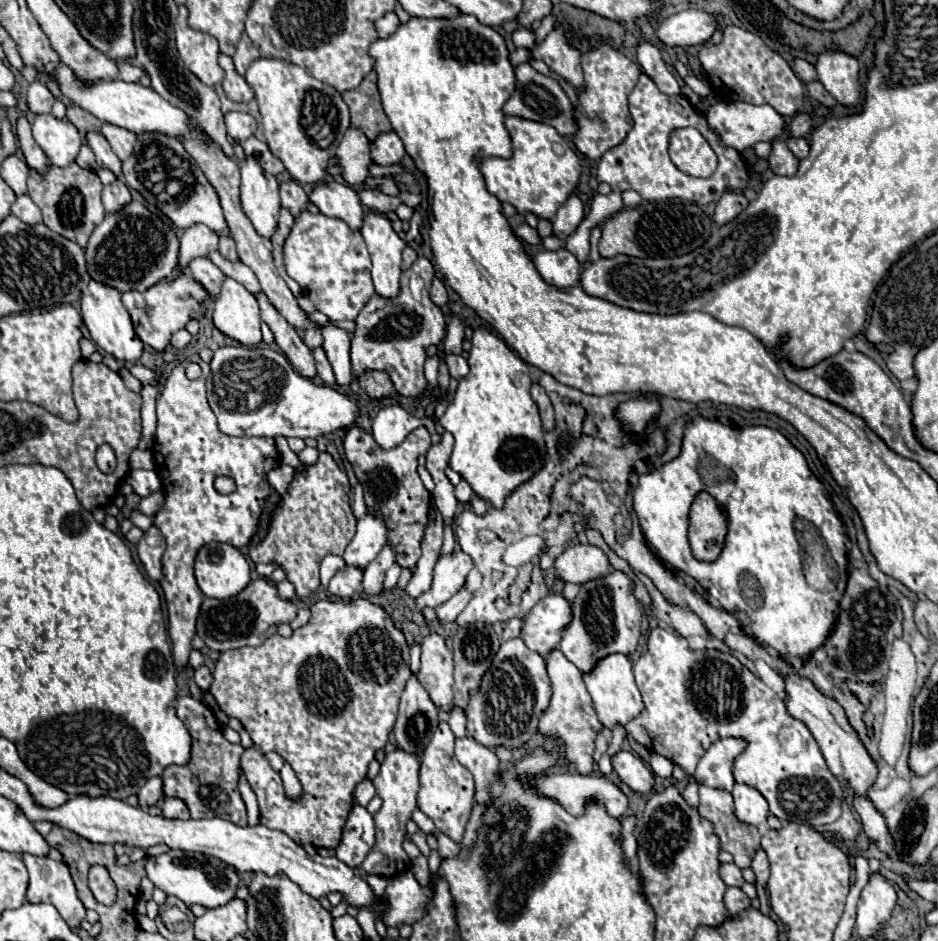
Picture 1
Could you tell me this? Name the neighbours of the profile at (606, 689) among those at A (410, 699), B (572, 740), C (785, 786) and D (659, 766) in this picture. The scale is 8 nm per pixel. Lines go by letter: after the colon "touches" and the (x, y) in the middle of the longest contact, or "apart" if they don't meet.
A: apart
B: touches (591, 700)
C: touches (638, 690)
D: apart

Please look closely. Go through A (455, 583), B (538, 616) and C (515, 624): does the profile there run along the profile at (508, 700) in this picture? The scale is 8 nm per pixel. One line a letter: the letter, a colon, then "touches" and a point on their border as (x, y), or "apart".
A: apart
B: touches (529, 647)
C: touches (510, 637)

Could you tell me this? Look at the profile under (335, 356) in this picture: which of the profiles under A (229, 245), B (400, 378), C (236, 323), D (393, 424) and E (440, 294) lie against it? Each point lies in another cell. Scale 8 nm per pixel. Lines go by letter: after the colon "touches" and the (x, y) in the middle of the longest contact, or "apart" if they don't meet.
A: apart
B: touches (350, 360)
C: apart
D: apart
E: apart

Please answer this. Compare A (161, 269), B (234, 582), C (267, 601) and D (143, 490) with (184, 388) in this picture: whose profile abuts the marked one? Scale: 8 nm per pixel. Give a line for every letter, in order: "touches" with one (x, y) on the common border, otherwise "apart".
A: apart
B: touches (197, 554)
C: touches (198, 615)
D: touches (158, 478)

